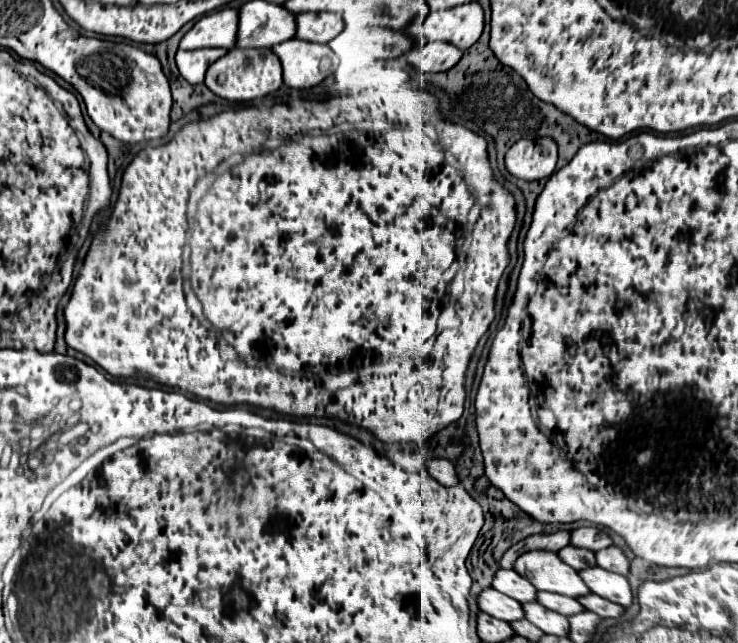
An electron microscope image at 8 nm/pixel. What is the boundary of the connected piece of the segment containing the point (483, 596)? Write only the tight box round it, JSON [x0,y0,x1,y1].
[477,589,523,621]

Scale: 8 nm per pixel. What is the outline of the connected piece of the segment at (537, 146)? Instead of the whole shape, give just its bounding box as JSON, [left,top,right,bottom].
[505,139,557,181]

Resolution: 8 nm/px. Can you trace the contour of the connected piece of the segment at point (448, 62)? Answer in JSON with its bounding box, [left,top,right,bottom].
[405,41,463,73]

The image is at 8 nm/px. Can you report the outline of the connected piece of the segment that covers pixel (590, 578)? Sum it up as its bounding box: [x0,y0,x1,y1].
[579,567,633,607]

